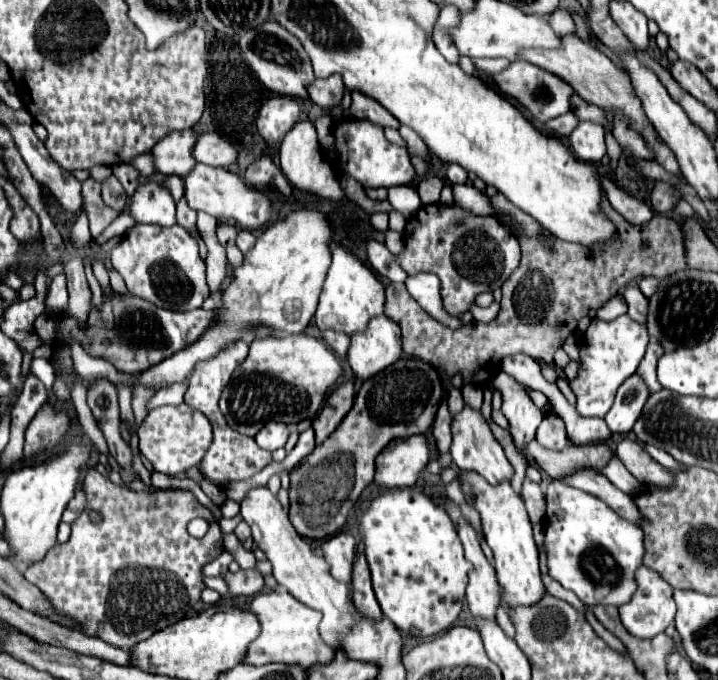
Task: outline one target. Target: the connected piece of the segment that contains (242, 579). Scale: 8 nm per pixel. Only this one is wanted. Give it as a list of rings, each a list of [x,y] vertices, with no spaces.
[[[253,568],[251,570],[239,570],[235,574],[227,572],[227,574],[223,574],[223,578],[227,580],[233,598],[235,596],[253,596],[253,594],[263,592],[263,588],[265,588],[263,576]]]

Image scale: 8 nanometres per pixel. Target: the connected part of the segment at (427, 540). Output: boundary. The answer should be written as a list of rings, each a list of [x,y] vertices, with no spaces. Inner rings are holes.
[[[393,488],[365,506],[359,528],[365,542],[365,556],[371,568],[373,590],[381,612],[399,630],[411,636],[427,638],[449,630],[463,608],[469,572],[469,562],[463,556],[461,540],[457,536],[457,528],[453,528],[453,520],[449,520],[449,514],[415,488]]]

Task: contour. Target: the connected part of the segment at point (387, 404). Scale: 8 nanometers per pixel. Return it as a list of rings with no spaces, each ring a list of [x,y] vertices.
[[[401,358],[377,376],[365,380],[357,392],[355,404],[349,414],[341,420],[337,430],[315,450],[305,456],[293,470],[291,470],[291,486],[289,486],[289,520],[297,528],[303,538],[323,540],[333,536],[345,524],[349,510],[361,496],[363,488],[371,484],[375,474],[375,458],[377,454],[393,440],[393,438],[409,438],[415,434],[423,434],[433,424],[441,402],[441,378],[431,364],[425,364],[415,358]]]

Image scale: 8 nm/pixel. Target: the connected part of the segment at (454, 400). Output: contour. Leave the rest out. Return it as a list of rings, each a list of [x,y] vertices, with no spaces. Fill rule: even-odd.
[[[449,388],[449,410],[451,410],[451,414],[455,414],[455,412],[459,412],[463,406],[463,400],[461,400],[463,396],[461,396],[461,390],[459,388]]]

